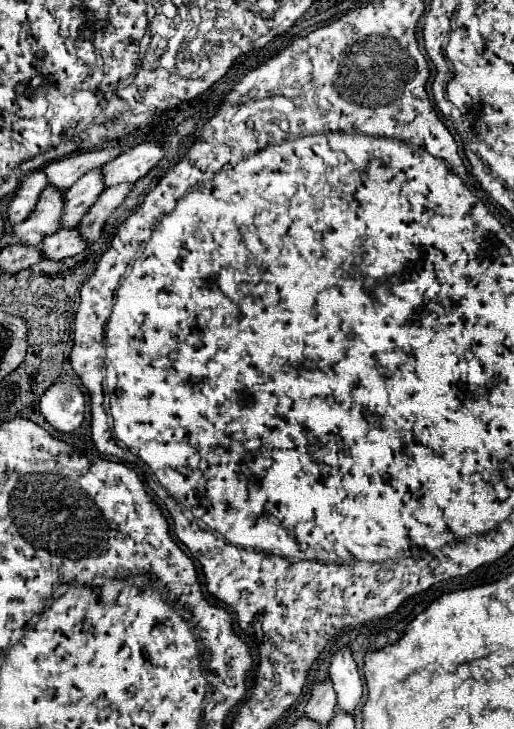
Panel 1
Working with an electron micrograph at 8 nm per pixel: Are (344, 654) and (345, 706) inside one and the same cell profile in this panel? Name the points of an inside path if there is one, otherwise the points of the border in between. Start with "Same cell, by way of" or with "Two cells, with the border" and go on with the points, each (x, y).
Same cell, by way of (349, 680)

